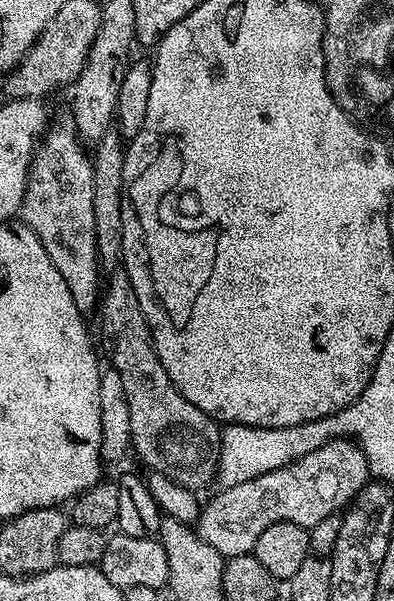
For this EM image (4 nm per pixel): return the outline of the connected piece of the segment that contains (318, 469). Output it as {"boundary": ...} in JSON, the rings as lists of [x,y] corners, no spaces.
{"boundary":[[[337,437],[306,453],[306,457],[288,467],[274,469],[274,473],[266,473],[255,481],[242,481],[242,485],[217,490],[217,495],[201,506],[200,520],[194,525],[194,530],[202,537],[202,541],[206,541],[206,545],[218,549],[218,553],[223,555],[225,560],[230,560],[236,555],[255,552],[258,537],[262,537],[262,529],[267,529],[269,525],[290,521],[299,527],[311,529],[320,524],[327,524],[333,518],[331,515],[343,512],[369,482],[368,462],[360,444],[348,437]]]}

